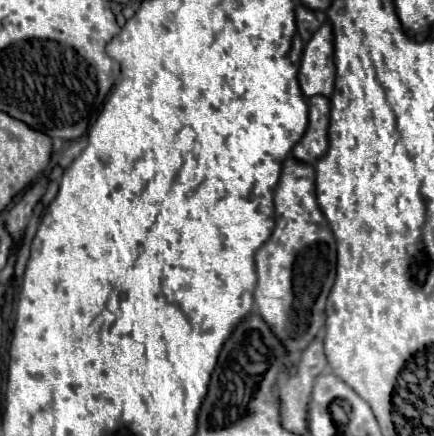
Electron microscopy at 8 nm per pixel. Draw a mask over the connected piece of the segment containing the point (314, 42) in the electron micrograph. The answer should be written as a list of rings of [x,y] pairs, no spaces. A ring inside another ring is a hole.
[[[325,21],[319,31],[305,45],[299,69],[299,85],[305,97],[325,95],[329,97],[335,87],[335,63],[333,63],[333,27]]]

